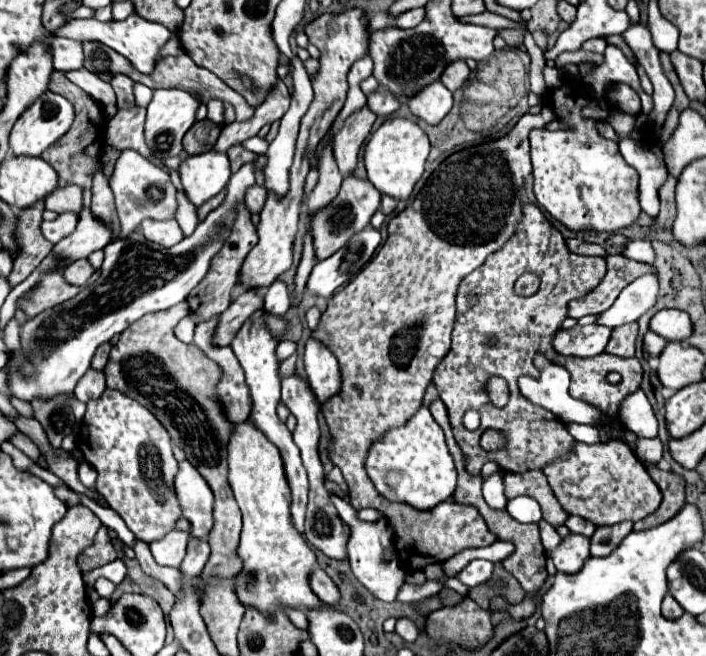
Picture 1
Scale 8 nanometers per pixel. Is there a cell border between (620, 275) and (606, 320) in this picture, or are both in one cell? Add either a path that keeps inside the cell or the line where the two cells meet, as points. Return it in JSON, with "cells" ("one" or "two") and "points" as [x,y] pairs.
{"cells":"two","points":[[600,315],[604,309],[611,308],[619,294],[637,278],[648,273],[658,277]]}

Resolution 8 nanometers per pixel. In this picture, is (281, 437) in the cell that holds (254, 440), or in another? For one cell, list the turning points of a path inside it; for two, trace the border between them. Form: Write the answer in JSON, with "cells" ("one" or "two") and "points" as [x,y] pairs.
{"cells":"two","points":[[249,419],[263,432],[267,440],[270,440],[279,449],[283,459],[285,476],[292,492],[292,516]]}

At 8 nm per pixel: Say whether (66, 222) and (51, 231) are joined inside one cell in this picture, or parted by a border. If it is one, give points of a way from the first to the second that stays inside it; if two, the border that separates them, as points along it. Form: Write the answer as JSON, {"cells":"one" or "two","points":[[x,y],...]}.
{"cells":"one","points":[[58,226]]}

